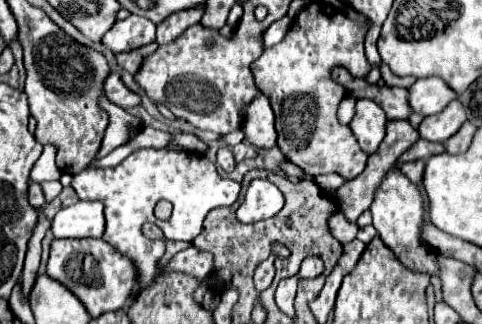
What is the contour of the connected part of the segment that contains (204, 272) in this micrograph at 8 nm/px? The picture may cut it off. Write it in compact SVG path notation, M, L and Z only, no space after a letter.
M193 246L175 254L164 268L165 272L178 271L196 277L200 282L209 275L213 267L213 254L197 252Z

